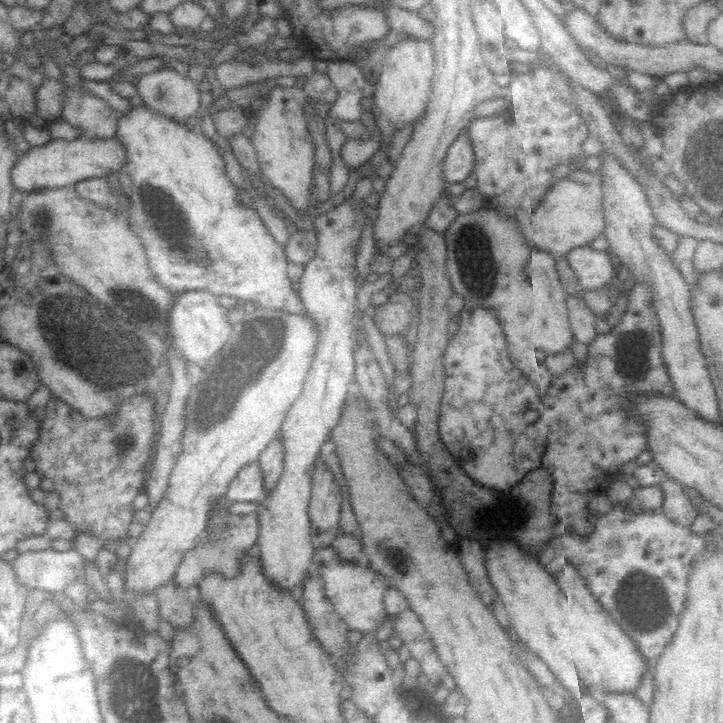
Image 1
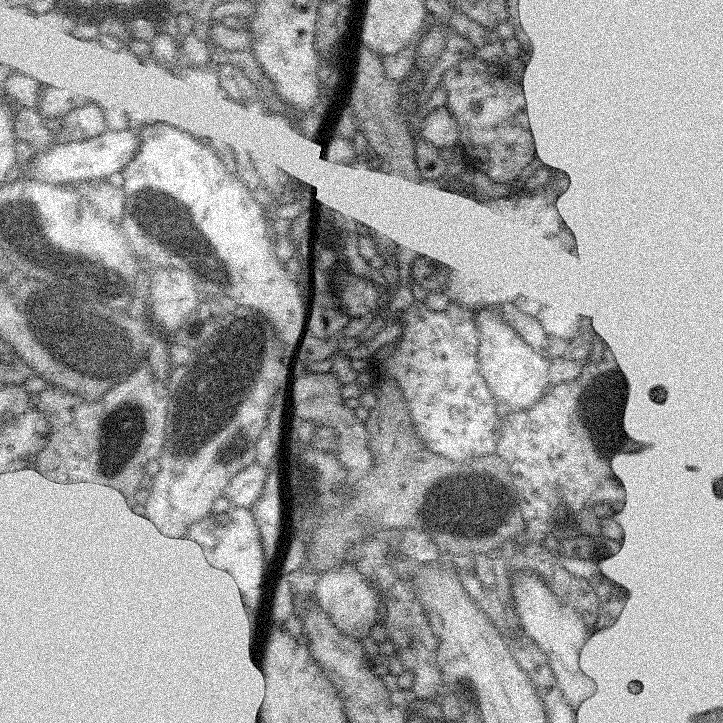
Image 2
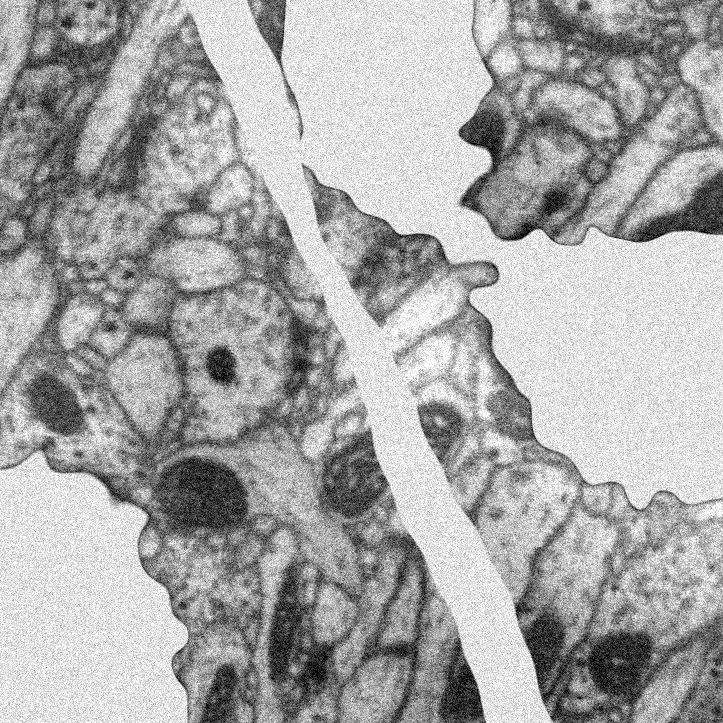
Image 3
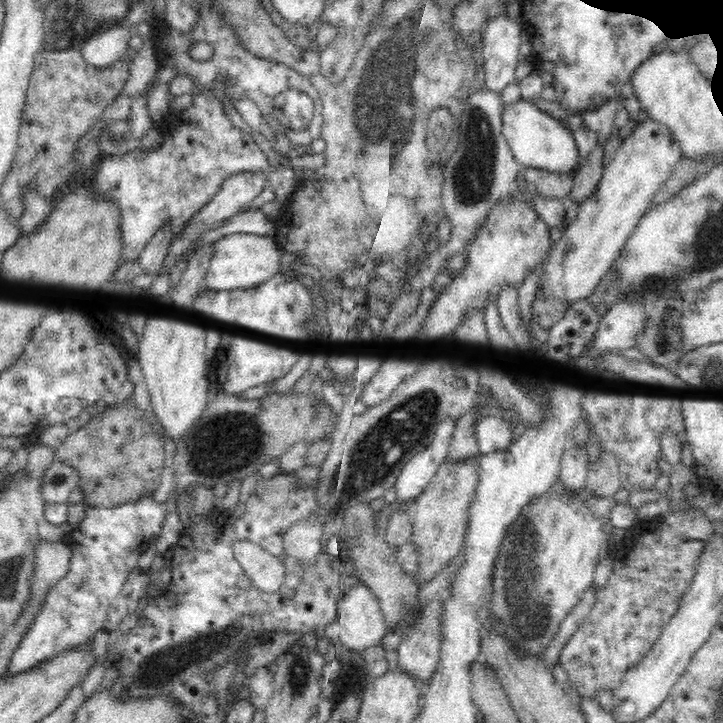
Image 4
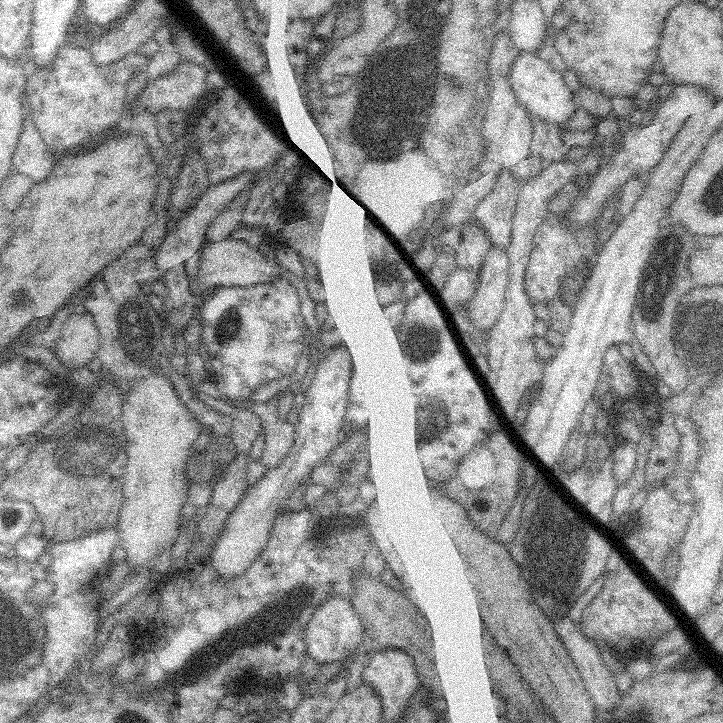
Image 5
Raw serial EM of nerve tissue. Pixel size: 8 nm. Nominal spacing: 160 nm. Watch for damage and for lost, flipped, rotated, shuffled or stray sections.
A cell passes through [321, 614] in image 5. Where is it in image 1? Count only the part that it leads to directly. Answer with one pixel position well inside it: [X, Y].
[357, 593]

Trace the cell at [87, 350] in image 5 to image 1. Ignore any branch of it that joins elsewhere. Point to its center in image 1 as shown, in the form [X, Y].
[593, 268]

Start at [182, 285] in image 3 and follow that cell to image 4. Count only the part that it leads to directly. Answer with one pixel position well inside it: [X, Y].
[243, 260]

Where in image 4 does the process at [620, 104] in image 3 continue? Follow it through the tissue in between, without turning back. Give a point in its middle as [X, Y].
[586, 181]

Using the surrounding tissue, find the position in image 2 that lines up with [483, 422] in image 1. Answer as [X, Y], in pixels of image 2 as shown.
[445, 415]

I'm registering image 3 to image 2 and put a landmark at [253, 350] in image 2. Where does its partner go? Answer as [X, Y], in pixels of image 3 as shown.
[482, 327]

